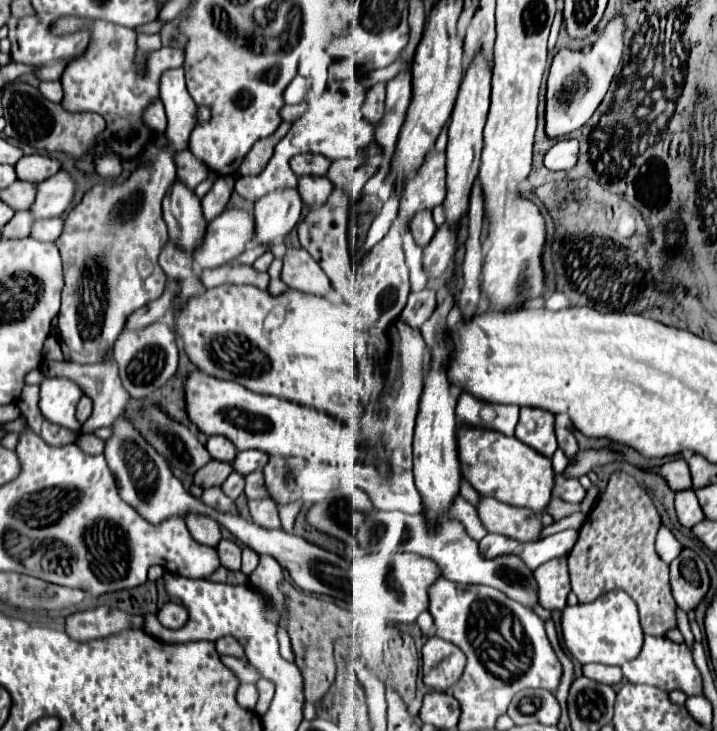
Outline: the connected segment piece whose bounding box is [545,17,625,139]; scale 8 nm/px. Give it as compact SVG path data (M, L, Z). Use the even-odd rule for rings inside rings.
M613 17L605 29L605 33L597 39L597 43L591 47L591 51L569 51L561 49L549 71L547 79L547 135L549 137L565 137L567 133L579 129L587 117L593 115L599 101L605 97L609 83L615 75L615 69L621 59L623 51L623 29L625 21L623 17Z

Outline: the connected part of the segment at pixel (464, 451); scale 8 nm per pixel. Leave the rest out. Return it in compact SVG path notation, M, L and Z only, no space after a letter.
M459 427L457 431L461 475L473 485L479 495L495 497L513 507L527 507L535 513L543 513L551 501L555 473L551 459L543 457L535 449L527 447L515 437L507 437L497 431Z

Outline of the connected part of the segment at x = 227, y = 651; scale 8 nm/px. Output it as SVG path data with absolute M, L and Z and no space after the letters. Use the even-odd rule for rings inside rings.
M223 637L215 642L215 648L219 655L235 655L235 657L245 657L243 647L237 643L233 637Z

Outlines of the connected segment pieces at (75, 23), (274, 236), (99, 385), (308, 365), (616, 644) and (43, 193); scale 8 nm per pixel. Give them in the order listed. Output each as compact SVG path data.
M63 17L59 19L53 29L55 33L59 33L59 29L67 29L67 31L77 31L87 27L91 31L91 43L87 53L77 59L75 63L69 63L61 75L61 85L65 91L63 97L63 107L67 111L93 111L103 115L103 119L107 121L107 129L99 135L97 145L77 163L77 167L81 171L93 173L93 155L97 151L115 151L121 159L133 159L135 155L139 155L147 141L151 139L151 131L141 123L141 113L143 109L159 97L159 75L165 69L171 67L181 67L183 63L183 49L171 49L171 47L161 47L159 51L149 55L147 61L147 75L145 77L137 77L135 75L135 65L133 65L133 57L135 57L135 31L127 29L127 27L119 27L107 21L83 21L77 17Z
M275 191L255 205L255 235L259 245L283 243L283 237L297 225L301 215L301 197L297 191Z
M113 357L101 361L101 363L95 363L95 365L79 365L79 363L59 363L59 361L45 361L43 363L45 367L45 375L47 377L69 377L73 379L75 383L81 385L81 389L85 391L87 397L93 399L93 413L89 417L89 421L85 421L81 425L81 433L87 435L87 433L93 433L95 429L101 429L101 427L113 427L113 423L121 417L123 413L123 407L127 405L127 399L129 399L129 393L123 389L121 381L119 381L119 367L115 365Z
M219 285L213 289L207 289L207 293L201 293L199 297L193 297L183 311L175 317L175 331L183 337L185 343L185 353L189 355L189 359L207 375L215 375L221 379L229 379L229 381L237 381L241 385L245 385L247 389L255 391L255 393L267 393L267 395L275 395L275 397L283 397L289 401L295 401L299 405L307 405L307 407L315 407L319 411L325 411L329 415L337 417L337 411L345 407L345 403L359 403L357 397L357 339L359 339L359 327L355 323L355 311L353 307L349 307L347 303L333 303L325 297L317 297L317 295L309 295L309 293L301 293L301 291L287 291L281 293L277 297L269 295L267 291L257 289L255 285Z
M609 591L595 599L593 603L579 603L565 607L561 613L561 633L567 651L581 665L603 663L603 665L623 665L635 659L643 645L643 631L639 625L639 613L635 601L623 591Z
M59 171L47 181L39 183L37 199L31 207L37 219L59 217L73 201L75 195L75 179L67 171Z

